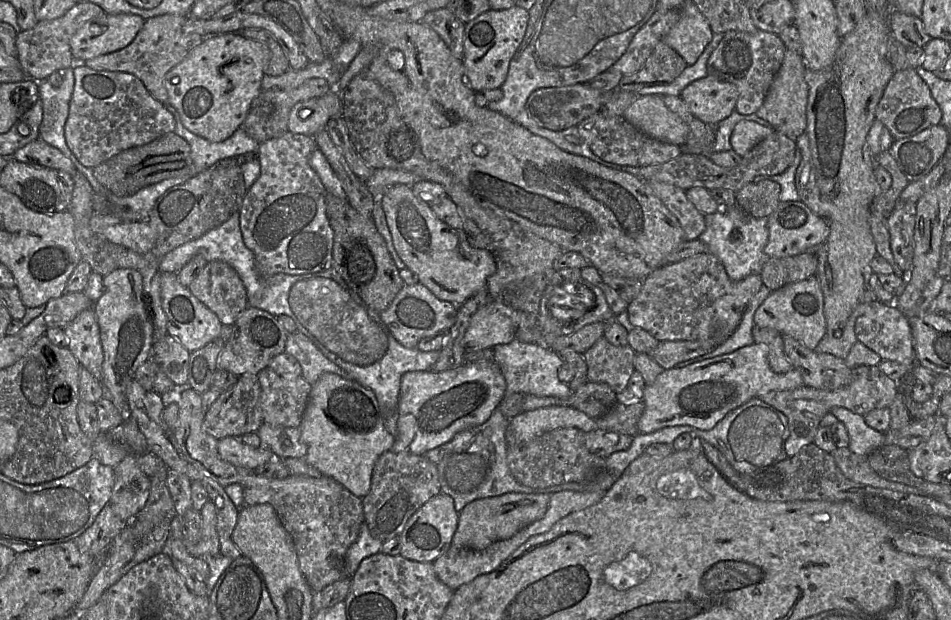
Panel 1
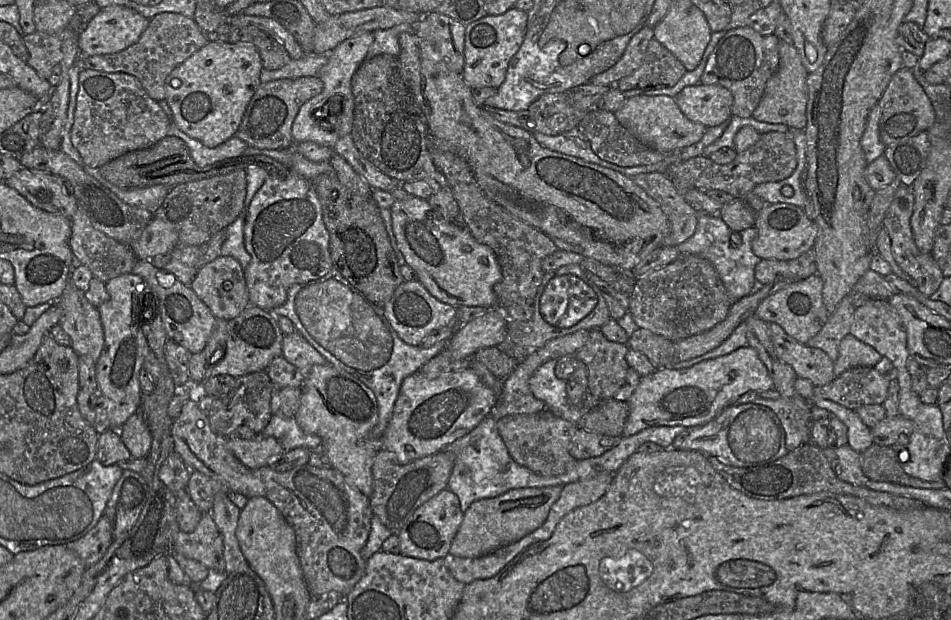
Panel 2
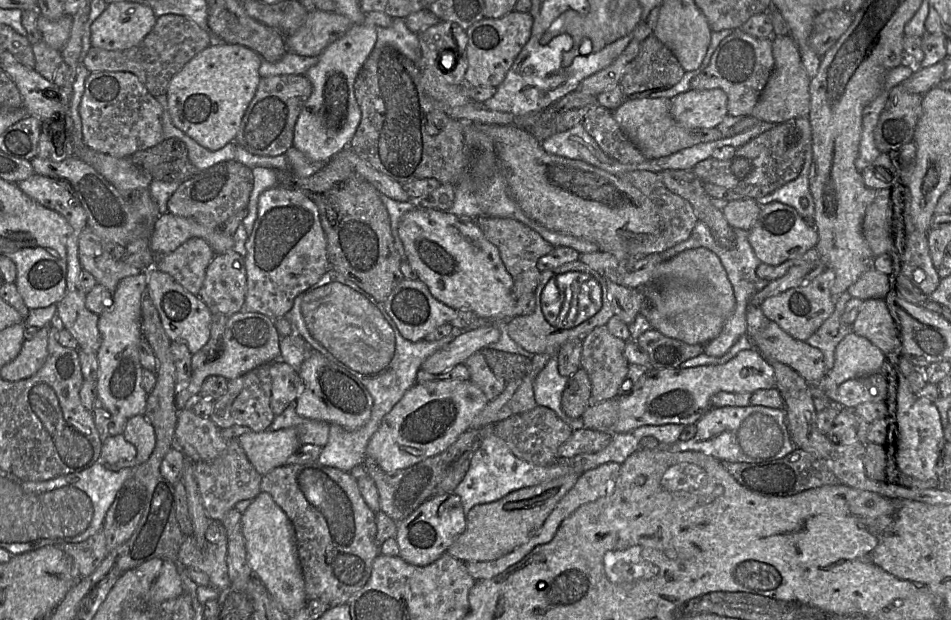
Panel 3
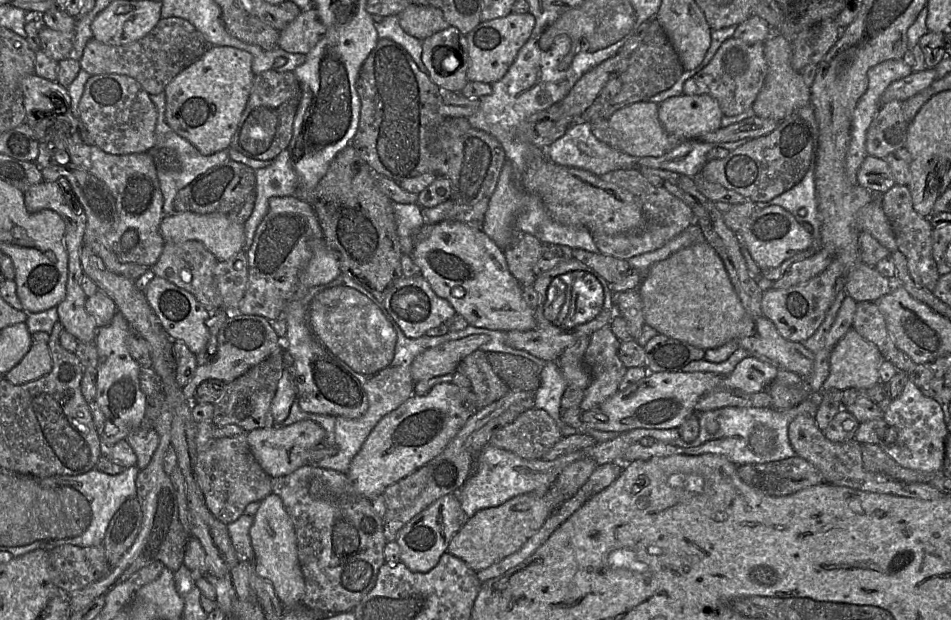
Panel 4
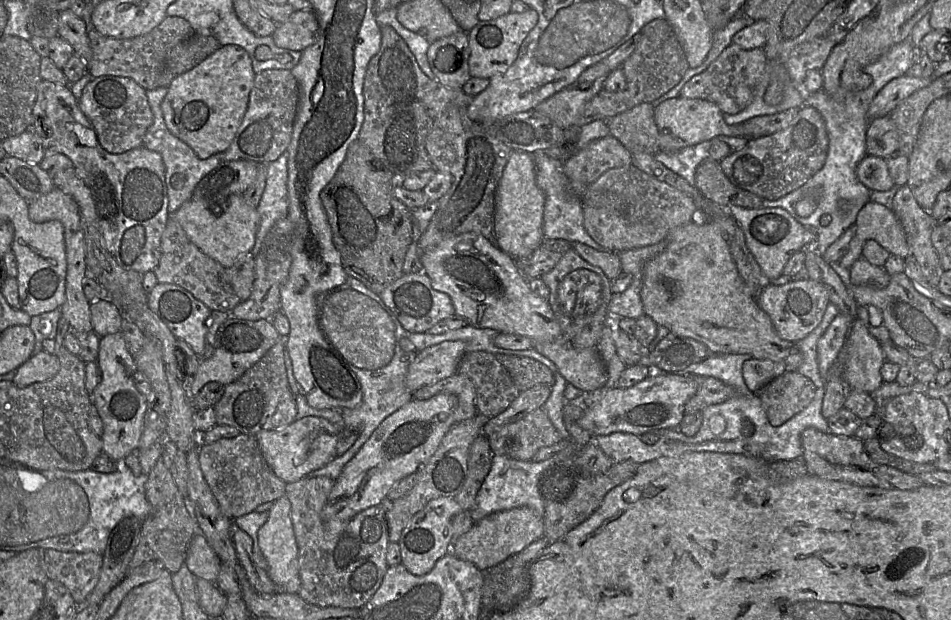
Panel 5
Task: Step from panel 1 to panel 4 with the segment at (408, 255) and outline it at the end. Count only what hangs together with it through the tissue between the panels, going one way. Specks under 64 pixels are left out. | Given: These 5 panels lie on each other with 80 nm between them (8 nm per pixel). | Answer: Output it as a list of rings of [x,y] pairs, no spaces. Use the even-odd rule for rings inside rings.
[[[454,220],[424,224],[415,238],[411,258],[435,294],[447,300],[456,314],[464,317],[469,325],[503,332],[528,331],[535,327],[535,309],[529,307],[523,299],[523,287],[511,274],[504,250],[482,228]]]

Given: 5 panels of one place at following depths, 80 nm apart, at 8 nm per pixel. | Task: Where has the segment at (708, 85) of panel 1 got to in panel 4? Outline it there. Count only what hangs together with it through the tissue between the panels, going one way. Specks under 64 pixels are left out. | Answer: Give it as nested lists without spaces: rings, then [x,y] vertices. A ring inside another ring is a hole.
[[[681,94],[658,106],[658,119],[664,130],[684,141],[699,140],[703,134],[721,128],[723,116],[717,100],[705,94]]]

